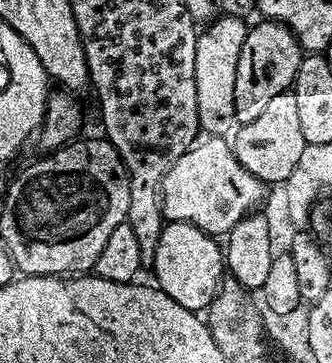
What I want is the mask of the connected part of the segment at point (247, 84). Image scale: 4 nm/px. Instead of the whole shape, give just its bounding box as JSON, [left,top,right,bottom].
[234,19,302,125]

